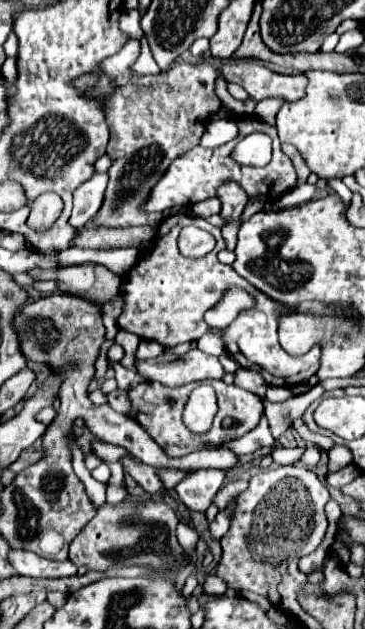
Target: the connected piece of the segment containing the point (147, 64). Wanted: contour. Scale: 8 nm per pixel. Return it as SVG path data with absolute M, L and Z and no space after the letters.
M142 37L140 39L140 45L142 45L142 53L140 53L140 57L138 57L138 61L136 61L136 65L132 67L136 73L158 73L160 69L156 67L154 69L154 59L152 59L152 53L150 53L150 47L148 47L148 41Z

